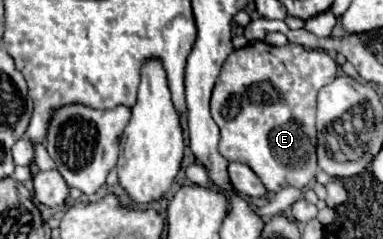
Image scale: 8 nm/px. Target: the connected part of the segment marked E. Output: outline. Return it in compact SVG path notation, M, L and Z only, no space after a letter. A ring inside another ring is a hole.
M250 42L234 50L216 80L212 118L220 128L220 154L226 160L248 164L268 192L286 186L306 188L318 170L316 164L316 94L336 78L338 64L324 50L306 50L298 44L284 48Z

